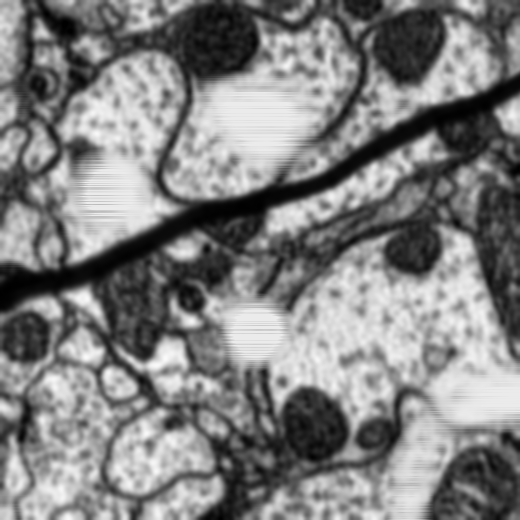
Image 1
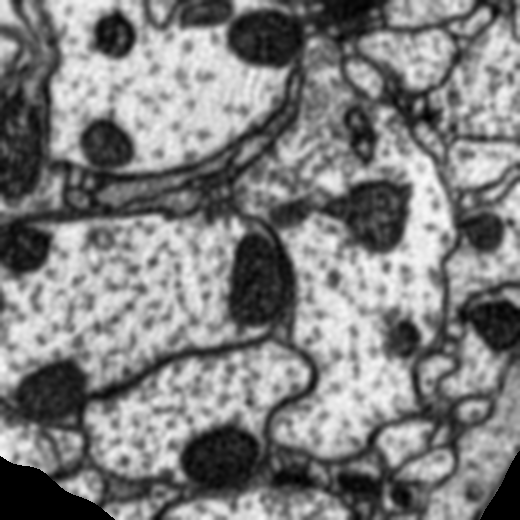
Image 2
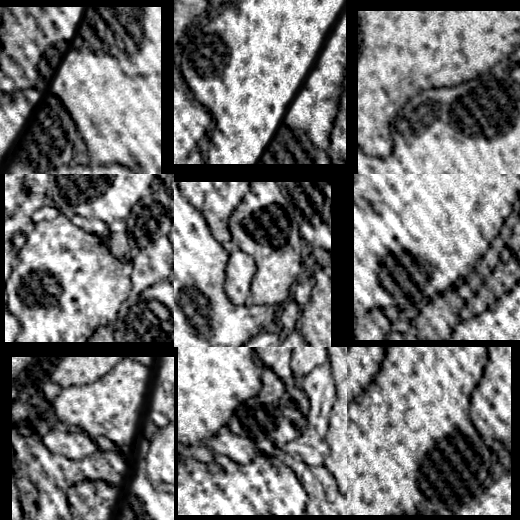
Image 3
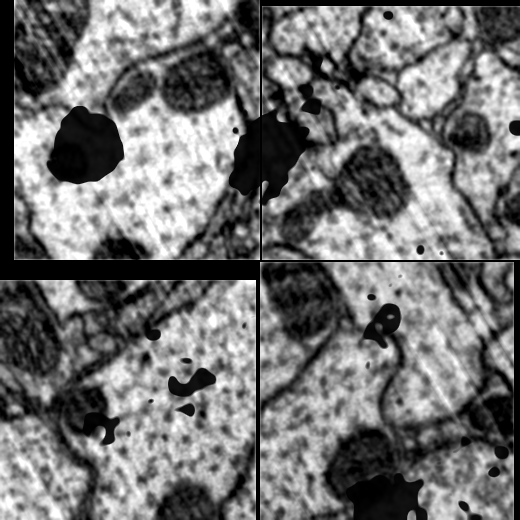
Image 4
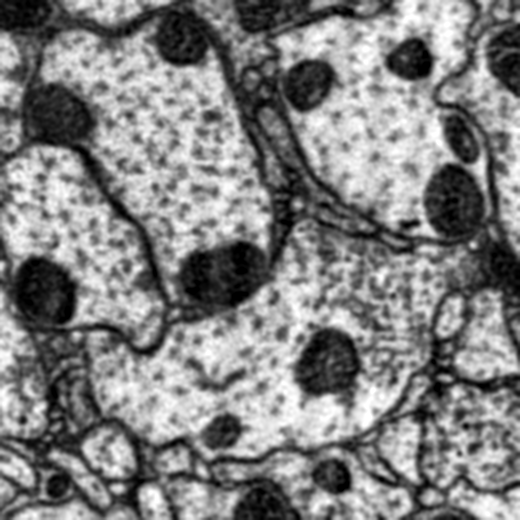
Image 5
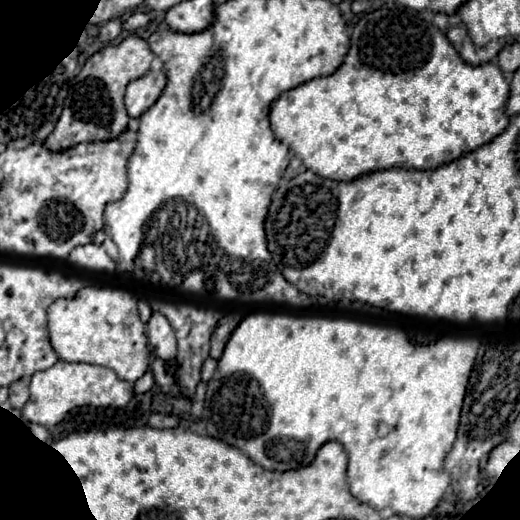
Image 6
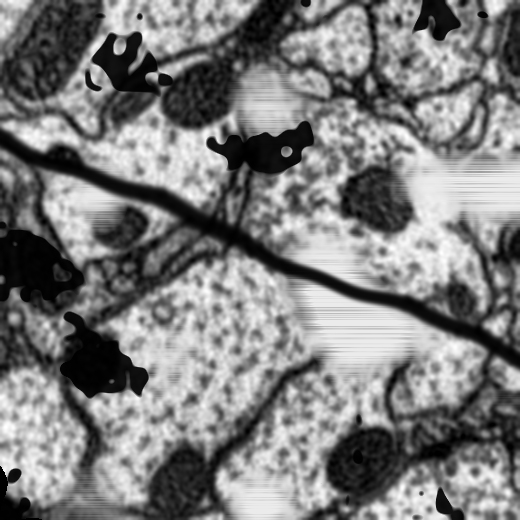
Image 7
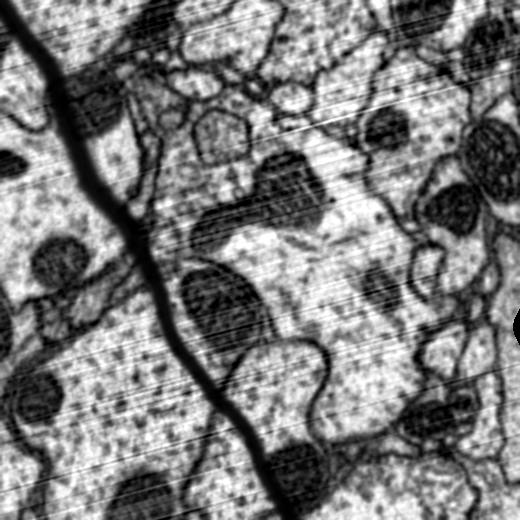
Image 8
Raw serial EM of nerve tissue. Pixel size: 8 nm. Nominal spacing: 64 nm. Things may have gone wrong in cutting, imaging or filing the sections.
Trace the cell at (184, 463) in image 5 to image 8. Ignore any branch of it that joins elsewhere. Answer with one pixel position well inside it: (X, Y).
(428, 260)

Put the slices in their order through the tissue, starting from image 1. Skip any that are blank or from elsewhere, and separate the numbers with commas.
1, 6, 3, 8, 4, 2, 7, 5

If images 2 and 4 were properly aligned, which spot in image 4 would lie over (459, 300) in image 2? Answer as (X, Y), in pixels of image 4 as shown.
(486, 209)

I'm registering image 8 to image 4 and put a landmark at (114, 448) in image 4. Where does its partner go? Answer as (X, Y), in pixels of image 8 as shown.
(66, 435)

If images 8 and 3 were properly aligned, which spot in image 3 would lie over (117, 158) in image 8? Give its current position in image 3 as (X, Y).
(511, 161)

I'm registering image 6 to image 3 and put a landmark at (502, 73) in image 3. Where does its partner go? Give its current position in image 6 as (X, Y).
(200, 423)

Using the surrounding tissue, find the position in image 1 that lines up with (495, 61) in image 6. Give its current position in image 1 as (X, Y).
(316, 5)

